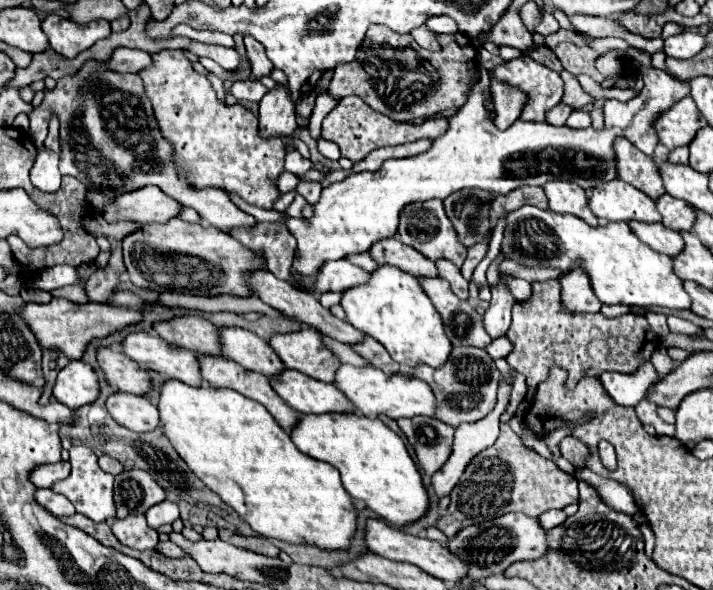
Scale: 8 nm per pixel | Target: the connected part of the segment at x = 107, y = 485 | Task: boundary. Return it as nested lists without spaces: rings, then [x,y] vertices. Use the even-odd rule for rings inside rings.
[[[72,446],[70,448],[70,462],[72,462],[72,474],[66,480],[56,482],[52,486],[52,490],[64,494],[76,506],[76,512],[86,514],[88,518],[92,518],[96,522],[114,518],[114,512],[116,512],[114,500],[112,500],[112,482],[114,482],[114,476],[106,474],[98,466],[98,456],[94,454],[94,450],[88,448],[88,446]]]

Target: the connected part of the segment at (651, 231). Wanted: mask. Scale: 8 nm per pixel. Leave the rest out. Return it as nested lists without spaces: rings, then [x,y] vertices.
[[[630,220],[628,226],[654,252],[660,252],[666,256],[676,256],[676,252],[680,252],[684,248],[684,240],[680,238],[680,234],[676,230],[666,228],[662,222],[648,224],[648,222]]]

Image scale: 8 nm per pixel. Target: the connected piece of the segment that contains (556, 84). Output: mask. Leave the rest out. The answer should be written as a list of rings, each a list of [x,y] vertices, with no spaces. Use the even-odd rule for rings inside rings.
[[[522,54],[510,62],[502,62],[493,71],[493,75],[500,82],[506,82],[512,88],[518,88],[526,94],[526,104],[524,110],[520,114],[520,120],[532,120],[532,122],[546,122],[546,112],[550,108],[554,108],[564,94],[564,82],[560,78],[560,74],[556,74],[554,70],[550,70],[548,66],[532,60],[528,54]]]

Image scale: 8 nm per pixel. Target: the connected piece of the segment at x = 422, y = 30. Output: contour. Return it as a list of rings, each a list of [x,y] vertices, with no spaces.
[[[420,26],[420,28],[412,30],[412,36],[422,48],[440,48],[440,44],[436,42],[434,32],[430,28],[426,28],[426,26]]]

